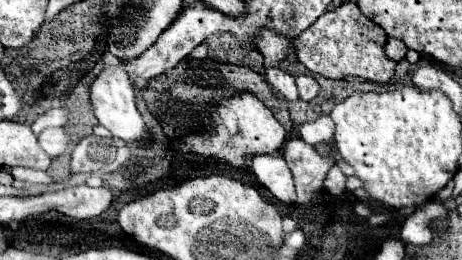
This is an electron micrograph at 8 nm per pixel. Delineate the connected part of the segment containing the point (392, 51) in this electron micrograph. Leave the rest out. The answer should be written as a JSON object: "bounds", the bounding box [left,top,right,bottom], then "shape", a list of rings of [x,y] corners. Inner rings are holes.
{"bounds":[385,38,407,62],"shape":[[[389,38],[389,40],[387,40],[387,44],[385,44],[385,52],[387,52],[387,56],[389,56],[391,60],[399,62],[399,60],[403,60],[403,58],[405,58],[405,54],[407,54],[407,46],[405,46],[401,40]]]}

